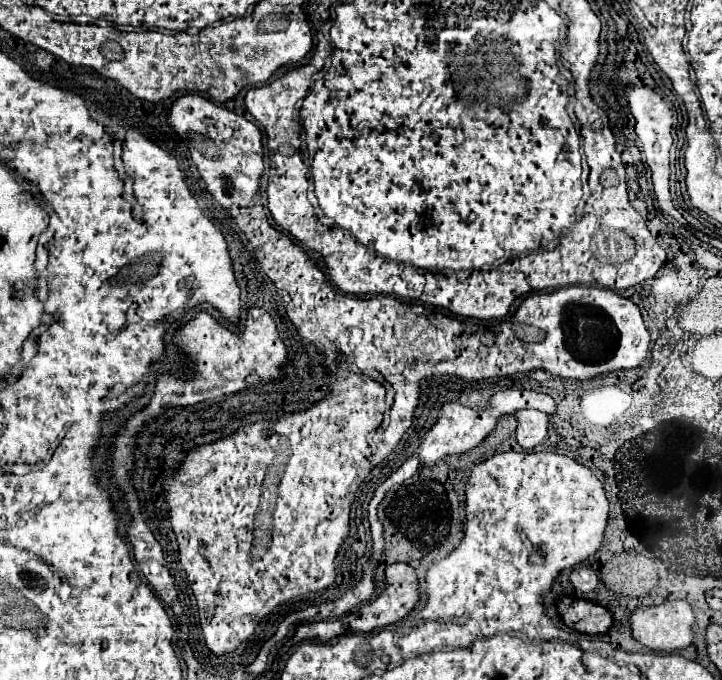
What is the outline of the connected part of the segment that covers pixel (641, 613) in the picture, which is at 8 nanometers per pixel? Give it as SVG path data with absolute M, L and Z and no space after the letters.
M667 601L657 607L637 609L631 615L633 637L653 651L669 653L669 651L681 651L681 649L689 647L693 643L693 635L695 635L691 625L695 625L695 613L693 613L691 605L683 603L683 601Z

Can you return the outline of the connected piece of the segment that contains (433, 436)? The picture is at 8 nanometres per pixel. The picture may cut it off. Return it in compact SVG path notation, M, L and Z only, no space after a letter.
M505 389L505 391L499 391L491 397L489 405L483 407L483 409L471 409L471 407L463 407L459 403L447 403L443 405L441 413L439 413L439 419L437 423L431 427L431 431L427 433L425 441L419 445L417 449L417 457L408 458L392 475L384 481L377 489L375 489L375 495L371 499L371 511L369 511L369 523L371 523L371 535L373 535L373 560L379 560L385 549L385 537L383 537L383 523L379 521L377 517L377 505L383 501L385 493L391 489L395 484L404 483L407 479L410 479L415 473L418 472L422 465L435 465L439 463L445 455L461 455L461 453L467 453L471 449L475 449L479 443L483 443L483 439L497 427L499 419L503 415L509 415L517 409L523 409L523 407L533 407L533 409L539 409L539 411L545 411L549 415L553 415L557 411L557 403L553 401L551 395L547 393L537 393L537 391L527 391L527 389Z

